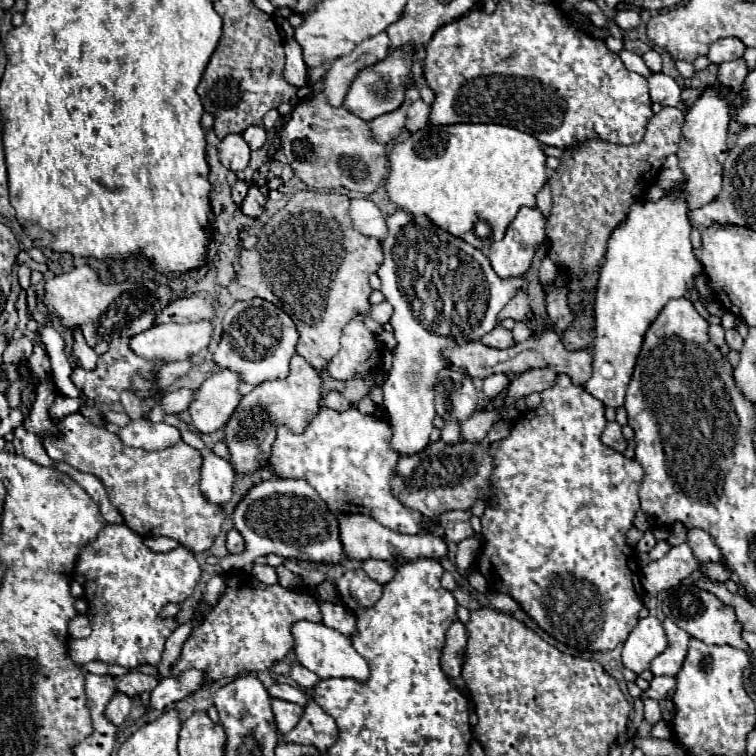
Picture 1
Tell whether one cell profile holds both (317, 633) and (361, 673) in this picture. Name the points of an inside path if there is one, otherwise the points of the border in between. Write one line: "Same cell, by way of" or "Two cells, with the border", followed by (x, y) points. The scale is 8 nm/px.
Same cell, by way of (329, 643)

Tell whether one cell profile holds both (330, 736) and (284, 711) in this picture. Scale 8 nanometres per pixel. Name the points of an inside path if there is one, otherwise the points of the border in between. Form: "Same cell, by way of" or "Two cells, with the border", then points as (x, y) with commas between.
Two cells, with the border (280, 737), (286, 735), (287, 733), (289, 733), (289, 731), (292, 731), (297, 726), (297, 723), (301, 720), (301, 717), (303, 716), (304, 706)

